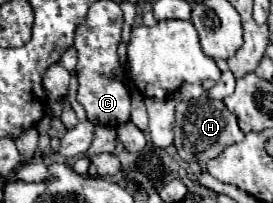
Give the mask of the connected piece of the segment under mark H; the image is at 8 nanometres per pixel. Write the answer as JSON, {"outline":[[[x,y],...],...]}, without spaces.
{"outline":[[[202,94],[196,100],[178,102],[174,134],[176,134],[174,136],[174,146],[180,154],[180,158],[186,160],[186,162],[190,162],[190,160],[208,162],[208,160],[216,158],[230,144],[236,144],[236,142],[244,140],[244,132],[238,128],[236,116],[224,106],[222,100],[208,98],[206,94]]]}

